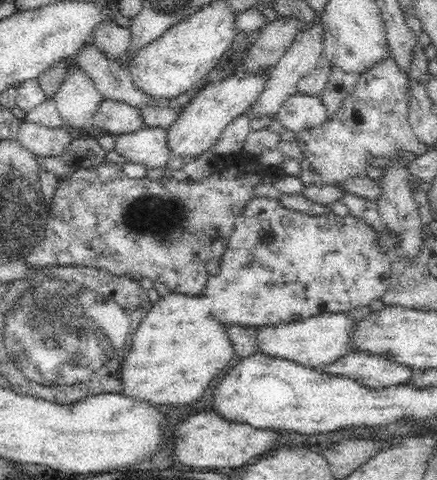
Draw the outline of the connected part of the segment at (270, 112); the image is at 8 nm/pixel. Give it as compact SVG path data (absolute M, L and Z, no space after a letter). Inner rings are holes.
M313 24L311 32L298 34L293 44L286 50L285 54L266 72L262 73L262 83L259 92L253 97L249 106L245 109L244 115L251 121L261 118L275 118L283 103L296 93L296 82L310 68L316 66L322 54L320 43L320 26Z

